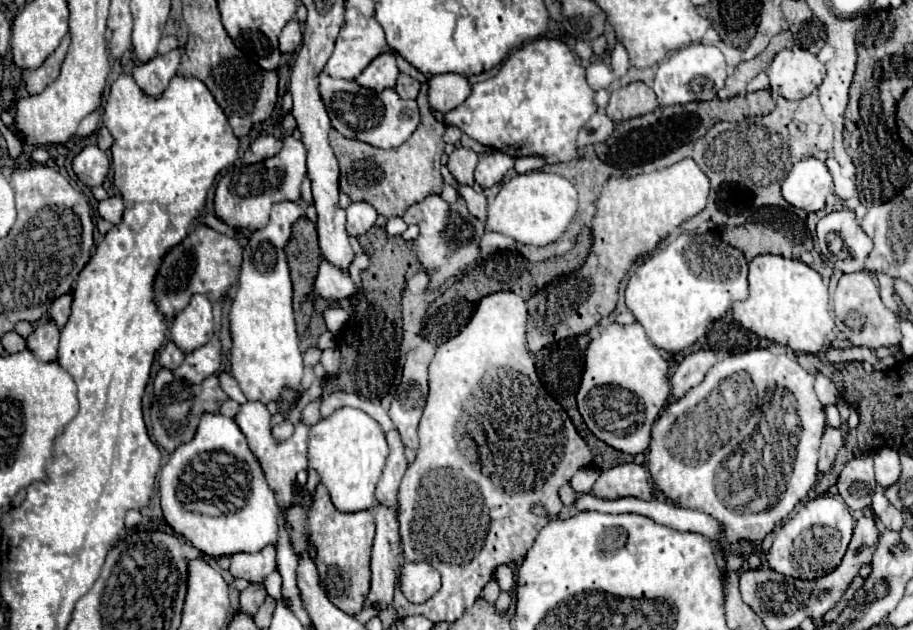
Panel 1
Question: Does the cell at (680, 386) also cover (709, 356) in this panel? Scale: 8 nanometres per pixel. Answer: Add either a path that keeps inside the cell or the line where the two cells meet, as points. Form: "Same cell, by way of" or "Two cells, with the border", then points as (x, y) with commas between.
Same cell, by way of (678, 375)

